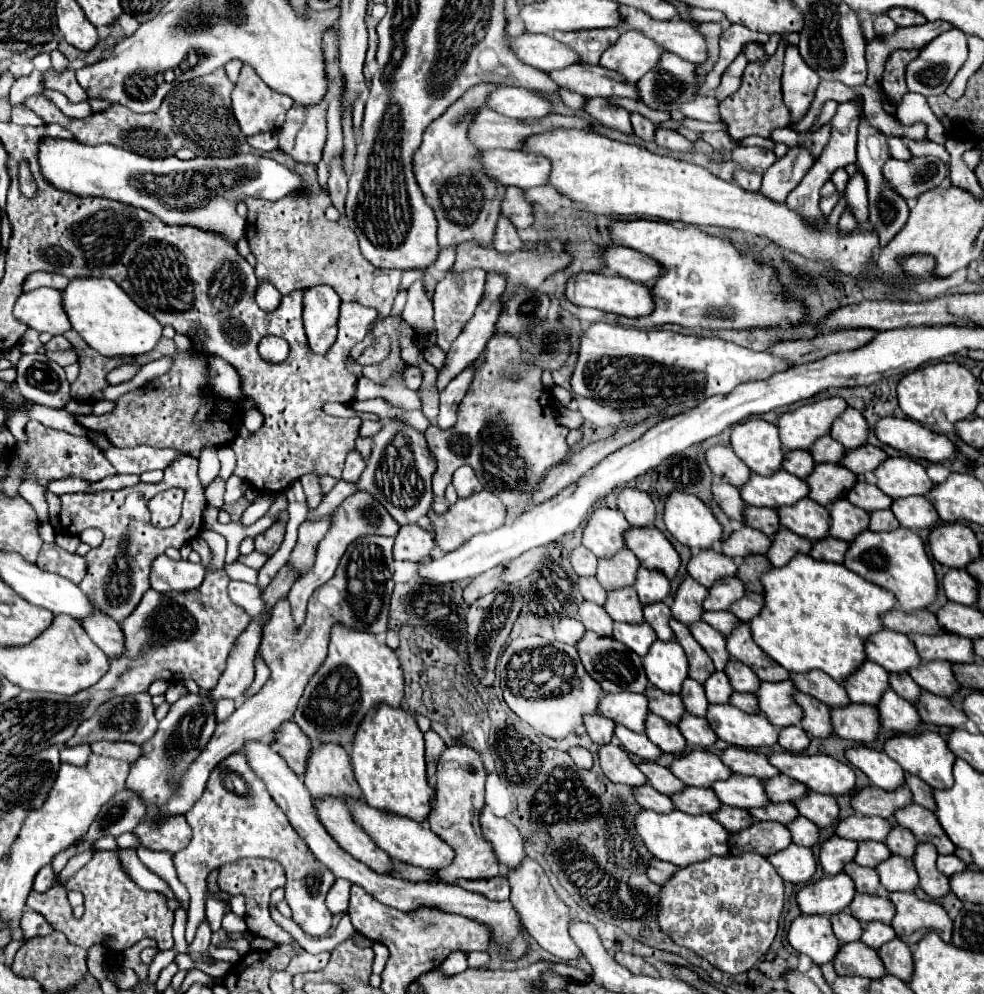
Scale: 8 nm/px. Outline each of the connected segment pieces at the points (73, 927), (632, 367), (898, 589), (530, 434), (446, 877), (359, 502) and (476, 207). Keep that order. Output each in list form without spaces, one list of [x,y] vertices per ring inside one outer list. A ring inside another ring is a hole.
[[[96,851],[88,865],[84,865],[76,875],[66,879],[64,887],[56,885],[46,893],[32,891],[28,895],[26,907],[40,913],[56,931],[62,931],[70,943],[80,945],[84,949],[90,949],[92,945],[102,945],[106,957],[114,957],[126,951],[128,947],[136,945],[144,937],[156,939],[160,949],[170,949],[174,945],[172,941],[174,913],[168,909],[166,899],[158,893],[140,889],[122,869],[118,851]],[[70,889],[80,891],[84,895],[86,911],[82,919],[76,919],[74,915],[66,915],[72,913],[72,907],[66,899],[66,891]]]
[[[594,323],[582,335],[578,363],[572,375],[572,391],[580,397],[590,397],[608,407],[666,407],[674,403],[684,403],[690,399],[706,399],[712,395],[724,395],[736,385],[746,381],[768,379],[774,373],[790,369],[784,359],[770,355],[768,351],[756,353],[746,347],[722,341],[718,337],[702,339],[694,335],[680,335],[666,329],[638,331],[626,329],[612,323]]]
[[[898,527],[896,531],[880,531],[880,533],[860,531],[860,535],[856,535],[856,539],[848,545],[844,567],[892,591],[904,611],[926,609],[936,599],[938,585],[932,561],[924,549],[922,539],[910,529]]]
[[[492,337],[484,349],[484,363],[476,369],[468,393],[460,403],[456,427],[442,431],[430,425],[426,429],[428,447],[438,461],[438,469],[432,477],[436,497],[444,497],[444,489],[452,483],[454,471],[462,465],[470,465],[488,491],[532,491],[554,465],[566,459],[570,451],[566,445],[568,429],[554,419],[554,399],[540,383],[542,371],[532,367],[524,371],[518,381],[504,375],[518,359],[520,345],[516,343],[516,337]]]
[[[456,743],[446,747],[438,759],[436,771],[436,797],[432,801],[432,813],[428,817],[430,829],[454,847],[454,861],[438,871],[444,883],[454,883],[456,879],[488,879],[500,875],[500,863],[492,851],[492,845],[484,839],[480,829],[480,811],[484,807],[484,783],[486,769],[480,755],[466,743]]]
[[[358,491],[358,493],[350,495],[350,497],[346,497],[346,499],[334,509],[330,529],[328,529],[328,533],[324,535],[324,539],[318,543],[314,567],[312,567],[308,573],[304,573],[304,575],[294,583],[294,587],[292,587],[290,593],[288,593],[288,603],[290,603],[290,611],[292,611],[292,615],[294,615],[294,625],[300,627],[300,625],[304,623],[308,599],[312,597],[312,593],[314,593],[320,585],[324,585],[328,579],[332,579],[340,557],[344,555],[346,547],[348,547],[354,539],[364,537],[364,535],[386,535],[386,537],[394,537],[398,529],[400,529],[400,525],[394,523],[394,519],[388,515],[388,511],[386,511],[372,495],[368,495],[368,493],[364,493],[364,491]]]
[[[482,83],[468,89],[448,111],[432,121],[424,131],[424,141],[414,157],[414,175],[426,197],[430,207],[436,211],[438,219],[438,241],[440,247],[458,245],[464,241],[476,241],[480,245],[492,247],[496,219],[500,217],[500,203],[504,187],[496,183],[496,179],[488,179],[484,171],[480,171],[480,163],[476,163],[476,155],[480,153],[472,147],[468,139],[468,123],[472,123],[472,111],[486,107],[488,95],[496,89],[496,85]]]

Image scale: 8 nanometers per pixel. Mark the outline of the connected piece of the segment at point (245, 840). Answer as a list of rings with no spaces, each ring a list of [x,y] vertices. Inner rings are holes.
[[[242,753],[230,755],[214,767],[204,795],[186,815],[186,821],[192,827],[192,841],[186,849],[174,855],[174,865],[180,881],[190,893],[190,911],[186,925],[188,943],[192,943],[198,923],[204,919],[206,899],[230,899],[223,891],[218,894],[208,889],[208,875],[214,869],[220,869],[222,865],[242,857],[266,857],[278,861],[286,871],[286,901],[294,913],[292,919],[302,927],[304,933],[312,937],[322,937],[328,933],[332,925],[332,913],[326,909],[324,899],[336,877],[312,855],[308,845],[298,837],[272,795],[268,795],[264,781],[252,775],[252,769],[248,767],[248,761]]]

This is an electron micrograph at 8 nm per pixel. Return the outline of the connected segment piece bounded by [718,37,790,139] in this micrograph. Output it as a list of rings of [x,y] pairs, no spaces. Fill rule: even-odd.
[[[782,37],[780,44],[765,63],[749,63],[742,75],[742,85],[736,93],[718,103],[720,119],[728,125],[728,133],[734,139],[744,139],[748,135],[768,137],[778,127],[790,125],[790,111],[782,101],[780,77],[783,72],[783,60],[788,42]]]

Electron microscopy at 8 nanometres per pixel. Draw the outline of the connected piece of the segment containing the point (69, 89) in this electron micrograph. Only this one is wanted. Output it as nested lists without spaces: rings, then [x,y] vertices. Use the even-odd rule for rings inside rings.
[[[50,69],[50,71],[46,73],[44,85],[46,85],[46,89],[62,91],[62,93],[70,99],[70,103],[88,101],[88,95],[86,95],[86,91],[80,87],[76,77],[74,77],[74,71],[72,71],[72,69],[66,69],[66,71],[62,71],[62,73],[56,73],[54,69]]]

